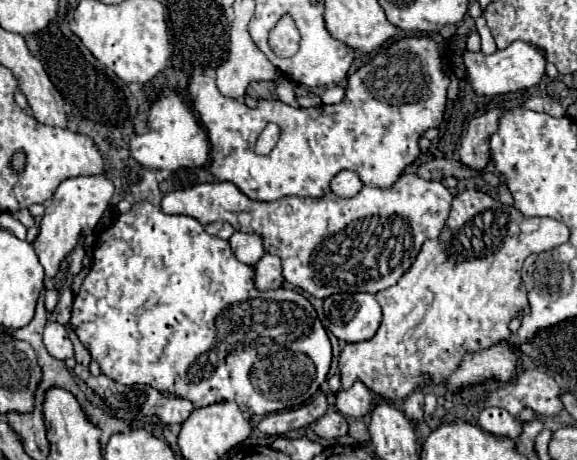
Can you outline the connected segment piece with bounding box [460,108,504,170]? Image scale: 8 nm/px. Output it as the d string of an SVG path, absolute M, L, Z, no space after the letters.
M492 108L470 120L460 144L460 161L470 168L482 170L490 162L490 138L498 130L504 108Z

